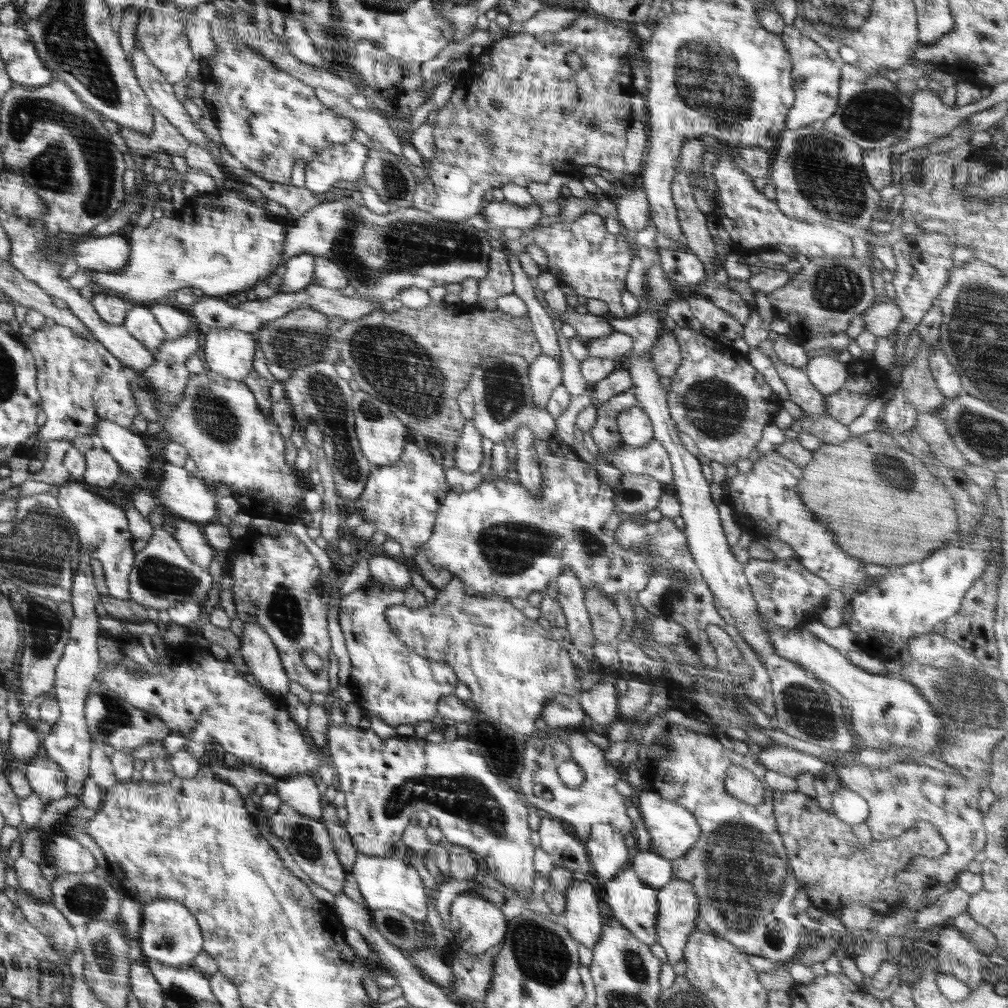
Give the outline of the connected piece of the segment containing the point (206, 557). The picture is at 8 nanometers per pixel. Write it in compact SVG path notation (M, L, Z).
M177 517L173 522L175 533L173 537L180 544L190 562L198 564L200 568L208 570L210 562L214 559L216 550L206 540L201 530L201 524Z

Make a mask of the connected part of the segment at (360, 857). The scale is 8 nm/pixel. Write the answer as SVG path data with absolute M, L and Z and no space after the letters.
M358 851L356 863L351 874L358 883L363 896L364 904L370 909L394 908L404 911L415 921L427 920L428 906L426 906L426 893L424 883L419 872L410 863L404 862L396 854L392 856L368 856Z

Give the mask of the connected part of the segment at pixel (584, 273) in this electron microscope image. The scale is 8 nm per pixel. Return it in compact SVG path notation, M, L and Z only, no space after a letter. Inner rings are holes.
M593 213L582 214L574 222L555 222L546 228L529 227L523 231L519 242L524 247L536 244L548 255L547 270L557 278L559 284L570 286L583 297L603 301L608 305L611 316L627 318L621 304L621 294L626 287L626 274L633 254L622 235L607 232L603 217Z

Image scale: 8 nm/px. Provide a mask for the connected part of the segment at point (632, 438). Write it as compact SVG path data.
M634 405L618 414L618 433L623 444L641 447L653 438L653 424L642 407Z

